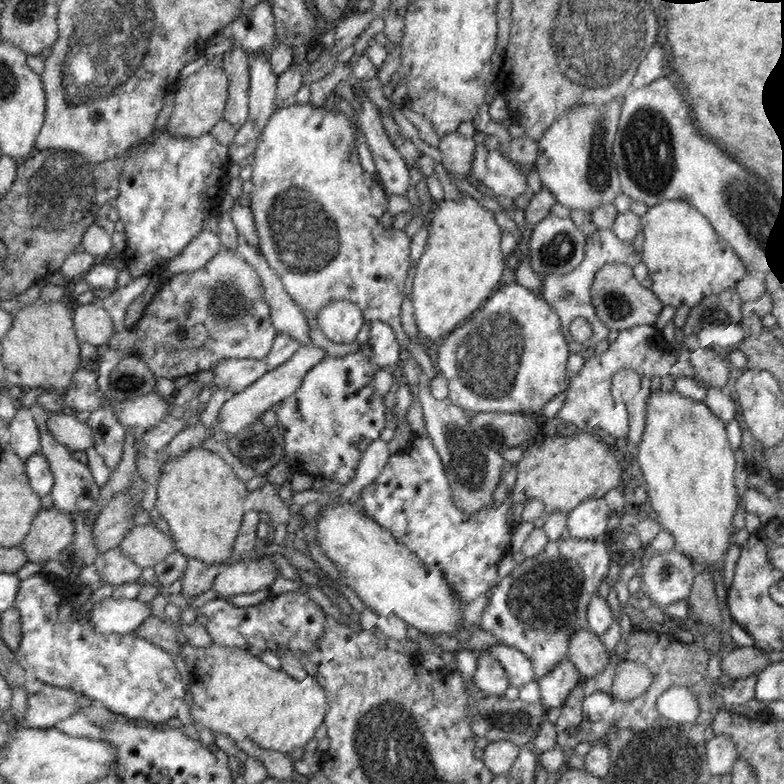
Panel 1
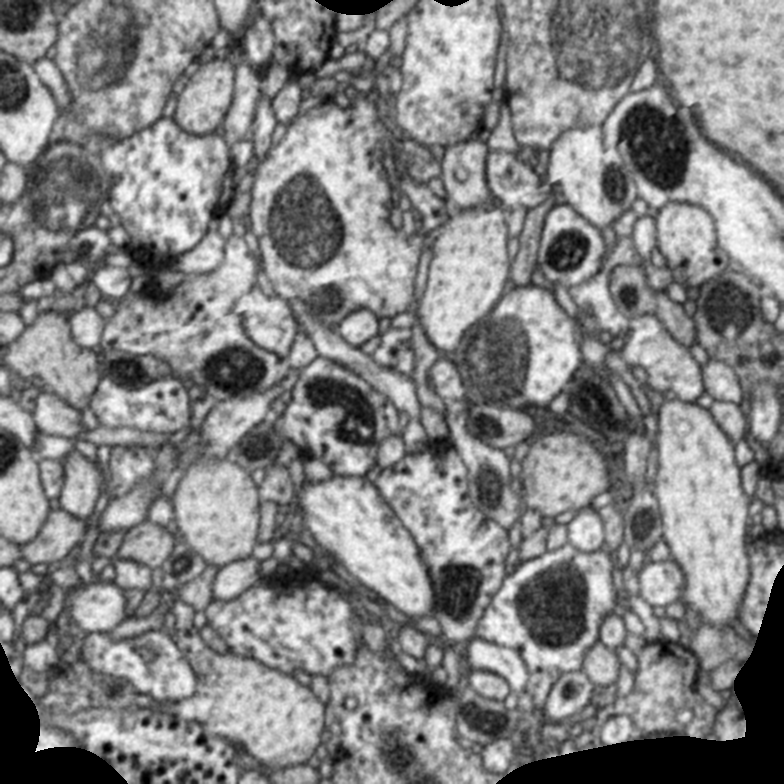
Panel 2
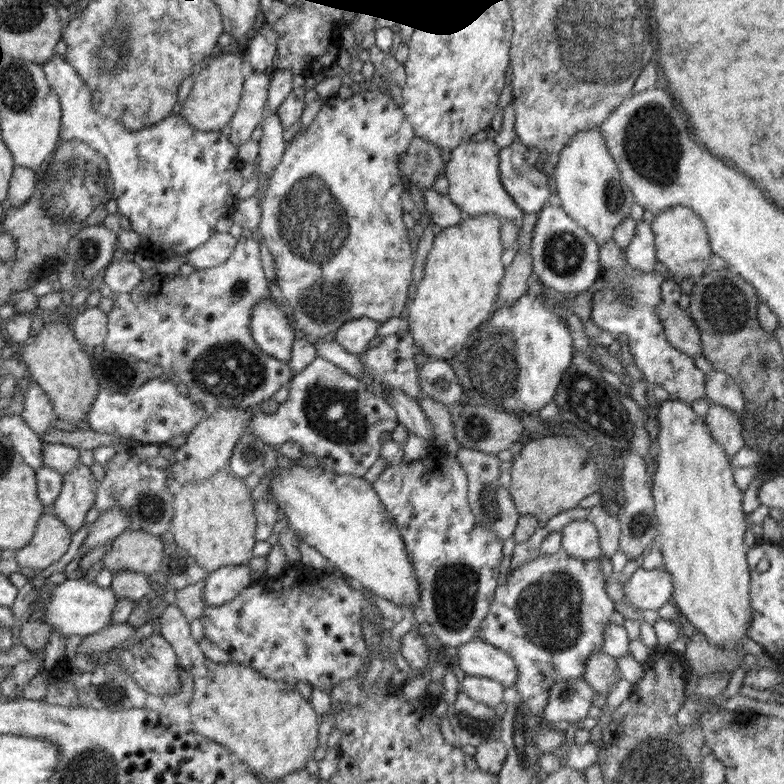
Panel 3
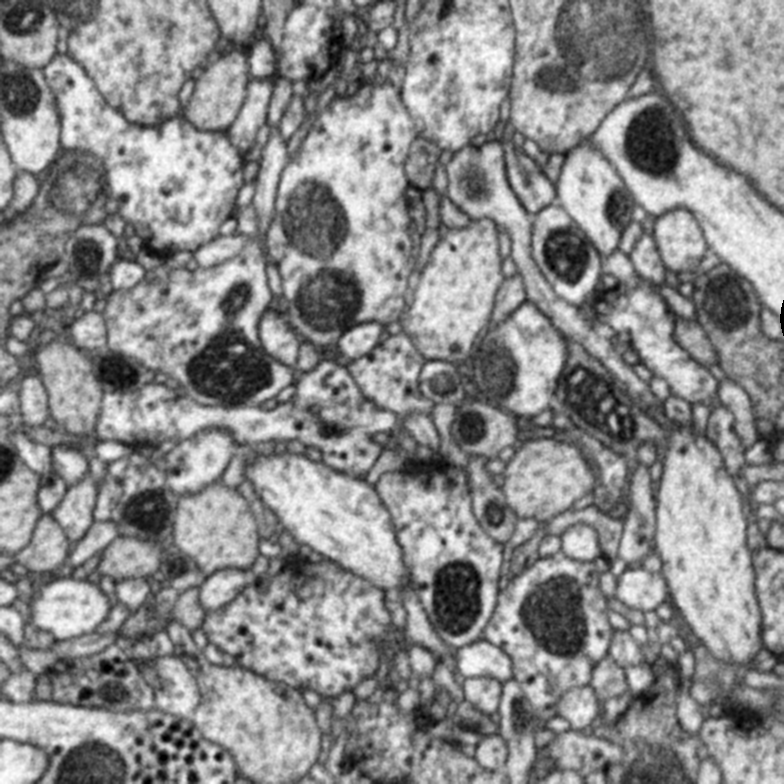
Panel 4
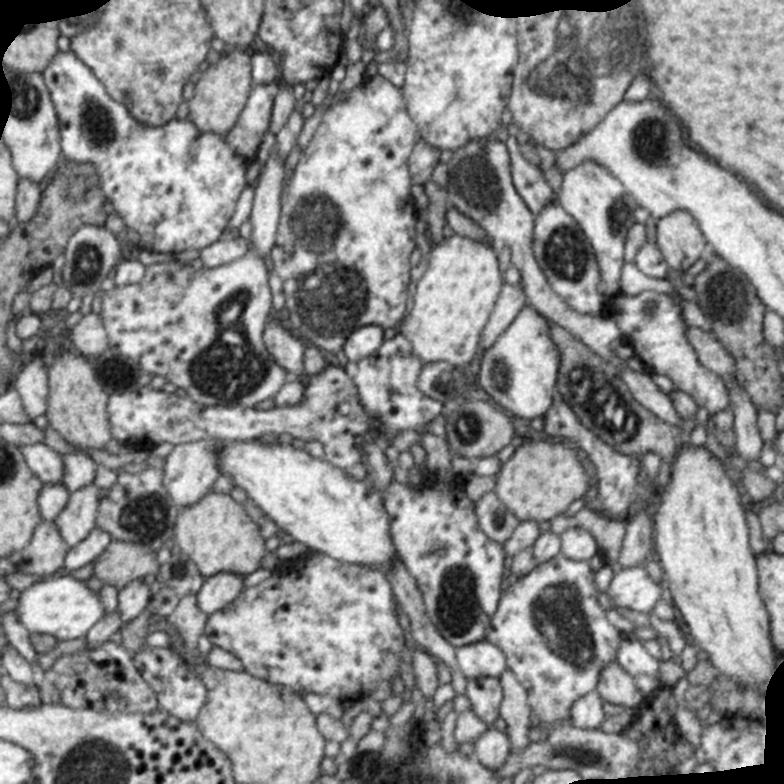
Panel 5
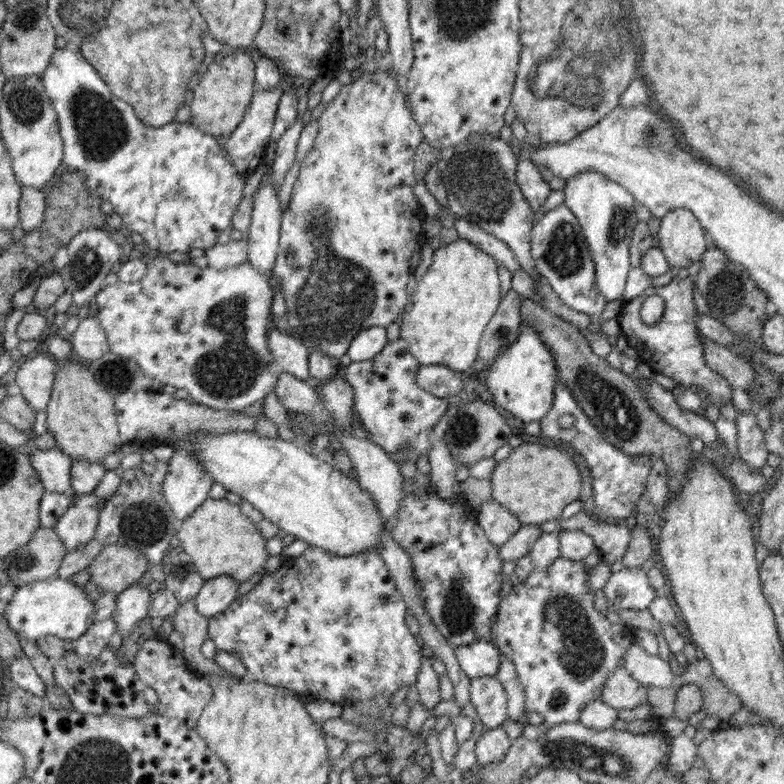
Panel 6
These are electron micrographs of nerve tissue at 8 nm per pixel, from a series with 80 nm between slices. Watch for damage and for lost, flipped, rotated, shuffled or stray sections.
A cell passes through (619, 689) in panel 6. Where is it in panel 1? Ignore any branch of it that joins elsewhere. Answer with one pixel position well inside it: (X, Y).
(589, 655)

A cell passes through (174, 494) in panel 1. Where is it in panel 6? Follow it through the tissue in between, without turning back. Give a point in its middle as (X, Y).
(221, 542)

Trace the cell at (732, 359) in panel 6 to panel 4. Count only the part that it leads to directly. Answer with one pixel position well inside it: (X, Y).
(693, 338)

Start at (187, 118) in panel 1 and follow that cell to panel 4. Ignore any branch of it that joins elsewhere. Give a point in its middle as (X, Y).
(220, 92)

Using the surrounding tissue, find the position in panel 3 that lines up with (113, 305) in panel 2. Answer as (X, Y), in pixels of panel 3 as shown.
(119, 303)

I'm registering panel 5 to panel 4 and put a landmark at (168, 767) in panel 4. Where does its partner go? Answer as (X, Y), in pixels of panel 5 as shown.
(168, 767)

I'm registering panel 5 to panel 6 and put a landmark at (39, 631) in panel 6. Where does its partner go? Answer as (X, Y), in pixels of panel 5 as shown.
(39, 631)

